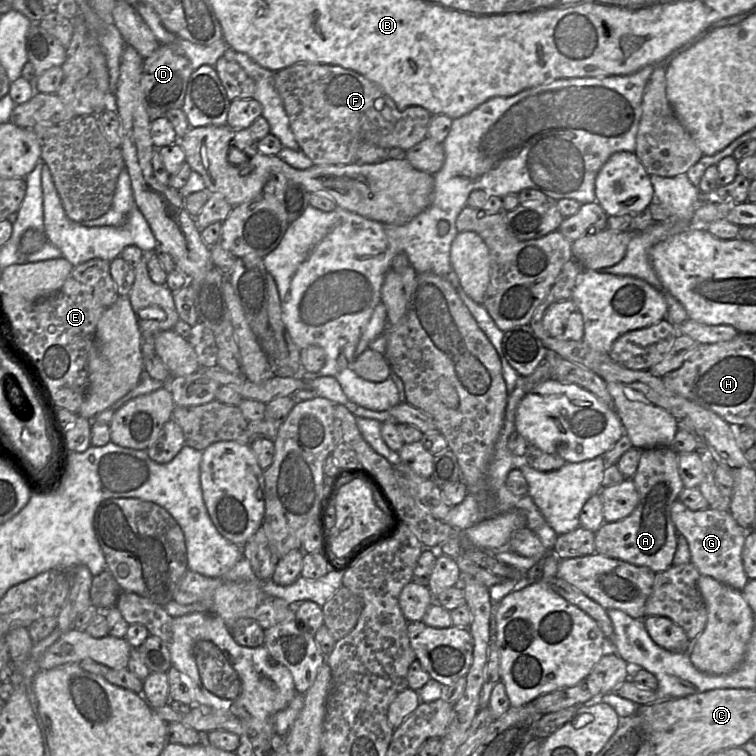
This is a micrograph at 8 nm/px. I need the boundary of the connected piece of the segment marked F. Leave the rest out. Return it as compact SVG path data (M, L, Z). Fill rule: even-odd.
M297 63L274 75L290 128L302 151L314 165L347 165L355 163L356 151L362 143L381 148L409 150L427 136L431 113L421 106L400 109L378 85L354 70L330 64Z

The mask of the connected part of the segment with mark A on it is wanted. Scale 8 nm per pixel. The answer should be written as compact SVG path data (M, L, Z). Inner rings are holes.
M670 447L642 450L632 481L639 496L635 510L620 521L603 523L594 534L595 553L660 573L673 566L677 549L679 534L671 518L671 508L684 489L679 475L678 454Z

